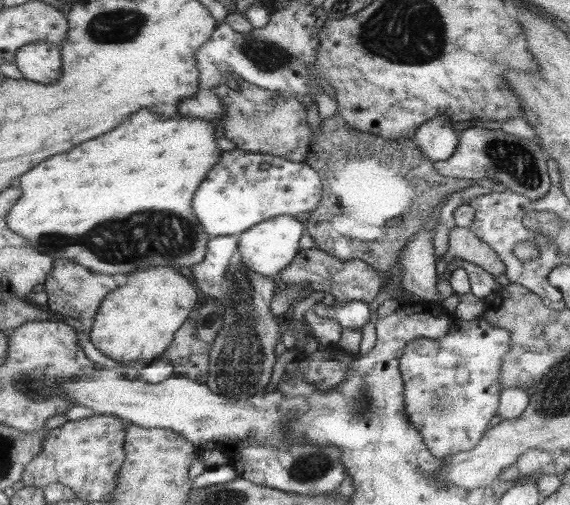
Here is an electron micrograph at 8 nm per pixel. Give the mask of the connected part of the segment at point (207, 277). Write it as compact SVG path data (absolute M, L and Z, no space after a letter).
M239 235L212 237L203 262L191 267L193 279L203 294L215 299L224 294L221 283L233 253L238 249Z

